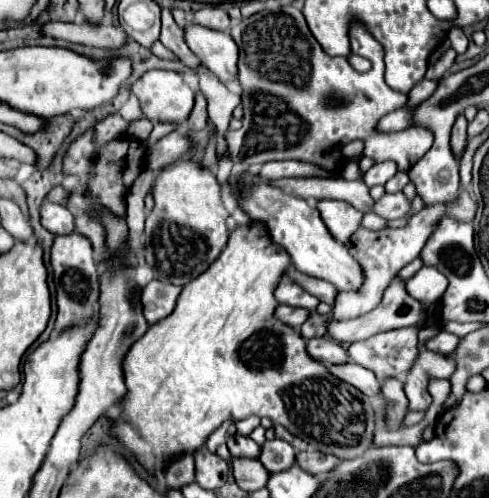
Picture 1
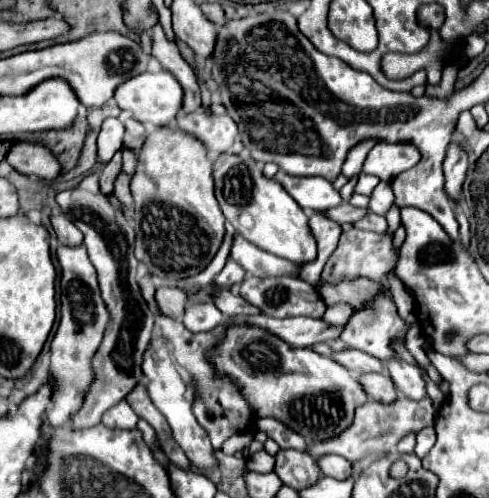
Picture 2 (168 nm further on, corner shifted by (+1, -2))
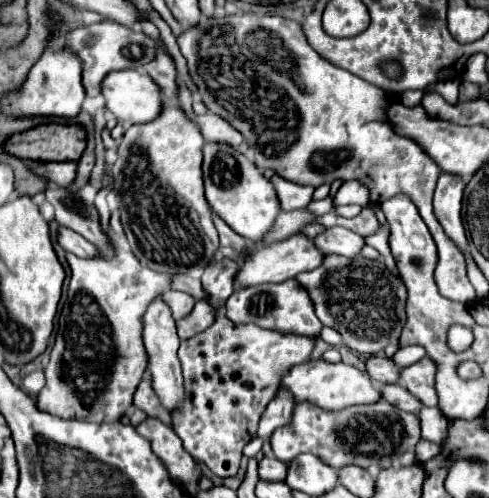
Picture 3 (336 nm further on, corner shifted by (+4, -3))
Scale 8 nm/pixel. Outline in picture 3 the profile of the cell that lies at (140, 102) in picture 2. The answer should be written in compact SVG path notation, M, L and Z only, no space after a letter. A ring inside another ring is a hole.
M139 70L111 72L103 80L101 94L107 108L125 124L145 124L163 110L161 88L149 74Z

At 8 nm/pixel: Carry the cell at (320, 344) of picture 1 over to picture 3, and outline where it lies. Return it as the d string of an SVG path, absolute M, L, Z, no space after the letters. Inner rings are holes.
M371 356L371 358L365 360L365 368L367 368L367 376L377 386L381 386L381 384L395 384L399 380L399 368L389 358Z

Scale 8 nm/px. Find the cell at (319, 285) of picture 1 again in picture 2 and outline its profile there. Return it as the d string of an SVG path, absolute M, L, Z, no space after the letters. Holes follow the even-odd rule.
M234 235L234 243L230 249L230 257L240 263L248 275L256 275L256 277L272 277L272 275L296 275L298 267L294 267L294 263L276 257L256 245L252 245L250 241L246 241L242 235Z

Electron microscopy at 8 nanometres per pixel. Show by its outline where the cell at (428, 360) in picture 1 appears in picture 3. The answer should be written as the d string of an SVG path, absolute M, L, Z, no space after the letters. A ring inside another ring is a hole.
M381 400L369 406L351 406L343 412L333 414L323 412L311 404L295 404L293 422L289 424L289 428L279 428L279 432L273 432L269 442L273 446L275 458L279 458L281 462L291 462L301 452L311 452L331 468L341 468L345 464L355 464L361 468L389 468L393 464L393 458L415 448L419 438L419 418L415 414L401 412Z

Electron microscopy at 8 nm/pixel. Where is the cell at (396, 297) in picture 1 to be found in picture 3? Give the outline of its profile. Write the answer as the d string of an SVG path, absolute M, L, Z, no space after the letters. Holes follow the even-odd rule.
M219 314L215 322L197 336L181 340L179 360L185 378L185 402L183 408L173 414L173 430L183 440L185 450L219 478L235 476L239 470L243 446L255 438L259 416L263 414L263 408L269 404L269 400L275 398L279 372L287 372L287 368L307 362L313 348L315 338L311 336L291 332L283 334L279 330L267 330L255 324L235 324L225 314Z

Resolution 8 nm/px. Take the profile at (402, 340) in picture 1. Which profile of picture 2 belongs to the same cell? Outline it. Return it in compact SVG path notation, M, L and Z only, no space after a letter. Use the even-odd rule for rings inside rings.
M344 279L342 283L318 283L316 291L320 293L322 301L330 307L330 305L338 305L338 303L348 303L354 307L352 317L348 319L340 339L350 347L350 349L358 349L364 353L370 353L374 357L378 357L380 361L392 359L394 351L390 347L390 341L394 337L400 337L400 329L402 329L402 319L396 311L396 305L392 301L390 293L384 293L384 283L370 283L368 279Z

